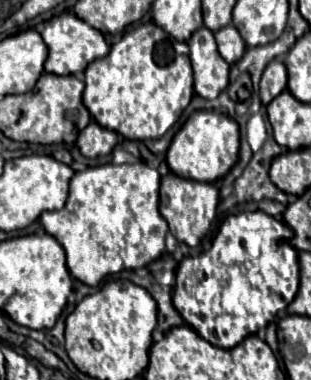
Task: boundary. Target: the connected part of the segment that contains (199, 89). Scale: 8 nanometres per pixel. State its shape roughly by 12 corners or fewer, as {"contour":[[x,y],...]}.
{"contour":[[198,28],[188,40],[194,90],[214,100],[228,86],[230,66],[214,34]]}

